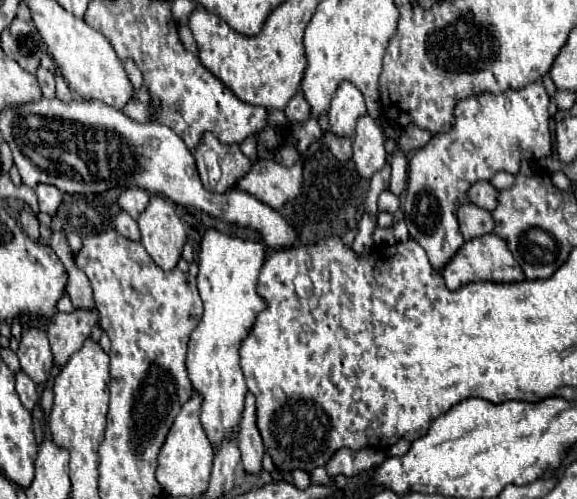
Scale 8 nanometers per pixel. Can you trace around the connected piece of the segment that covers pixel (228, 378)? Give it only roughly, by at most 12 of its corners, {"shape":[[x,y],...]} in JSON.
{"shape":[[208,230],[186,368],[214,450],[248,394],[238,344],[264,310],[264,246]]}

